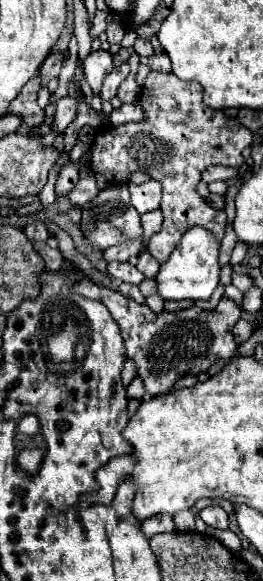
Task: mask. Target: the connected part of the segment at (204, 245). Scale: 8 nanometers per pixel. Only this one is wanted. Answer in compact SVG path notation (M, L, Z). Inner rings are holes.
M192 227L184 239L178 243L178 247L172 251L170 259L160 267L160 273L156 275L158 281L158 293L162 299L210 299L212 291L218 285L220 277L220 241L212 231L204 231L202 227Z

